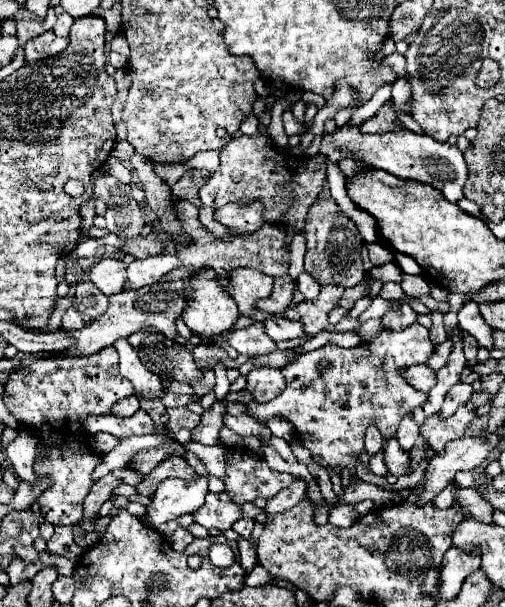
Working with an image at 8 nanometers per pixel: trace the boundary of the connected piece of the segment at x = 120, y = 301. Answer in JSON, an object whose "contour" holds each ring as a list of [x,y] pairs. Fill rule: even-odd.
{"contour":[[[176,280],[176,282],[164,282],[164,284],[152,284],[150,288],[144,286],[140,290],[120,292],[116,296],[108,298],[108,308],[98,318],[92,318],[84,324],[82,330],[72,330],[70,336],[76,340],[76,344],[68,350],[58,352],[58,356],[88,356],[94,352],[100,352],[102,348],[114,344],[118,338],[128,338],[140,328],[156,326],[162,334],[166,334],[170,340],[176,338],[176,318],[182,314],[186,300],[182,298],[184,290],[188,286],[188,280]]]}

